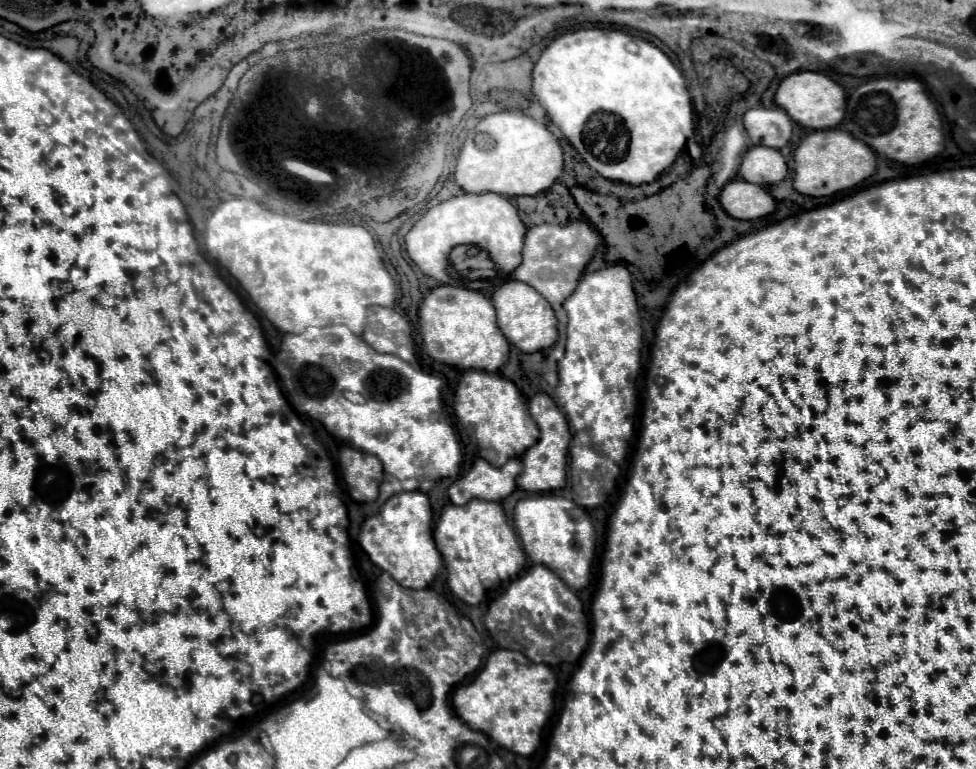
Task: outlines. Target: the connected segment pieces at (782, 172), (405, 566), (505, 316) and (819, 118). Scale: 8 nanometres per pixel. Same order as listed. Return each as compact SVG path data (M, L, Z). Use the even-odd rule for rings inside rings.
M764 145L750 147L740 165L742 179L756 185L774 185L788 175L786 161L778 149L768 149Z
M404 491L392 495L376 515L362 523L358 543L374 565L390 573L402 587L408 589L426 589L442 567L442 557L432 537L430 501L422 491Z
M508 279L506 283L502 283L494 295L492 295L492 303L496 307L498 313L498 325L502 329L502 333L506 335L506 339L518 347L524 353L534 353L534 351L542 351L548 349L556 343L558 339L558 327L556 327L556 315L552 311L552 307L548 305L548 301L536 291L532 289L528 283L522 281L514 281Z
M796 71L782 79L776 89L774 101L782 107L796 123L808 129L832 129L841 123L846 113L846 95L840 85L828 79L822 73L814 71Z

